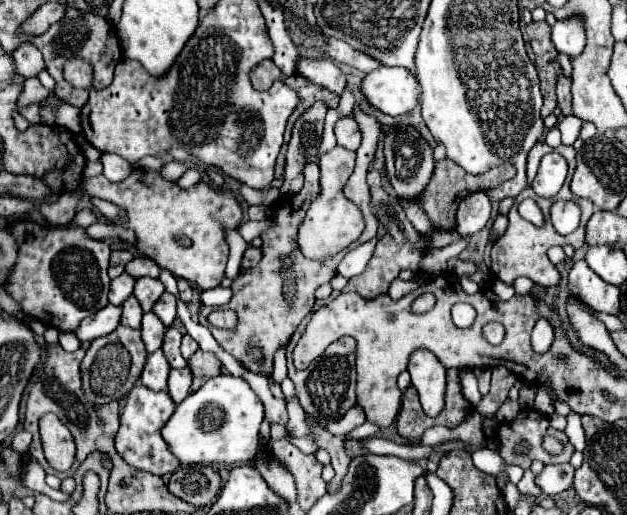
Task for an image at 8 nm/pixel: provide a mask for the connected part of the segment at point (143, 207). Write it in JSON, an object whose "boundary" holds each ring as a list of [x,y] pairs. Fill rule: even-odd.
{"boundary":[[[136,168],[122,182],[110,182],[106,176],[84,178],[80,181],[78,190],[64,192],[60,194],[59,198],[52,200],[52,202],[34,202],[34,210],[40,212],[48,224],[52,224],[52,226],[66,226],[68,222],[72,222],[72,218],[74,218],[74,206],[76,206],[76,202],[79,202],[83,194],[90,194],[90,196],[96,196],[96,198],[114,202],[114,204],[122,206],[128,212],[128,220],[126,222],[120,222],[120,224],[124,224],[126,228],[132,228],[136,232],[136,236],[138,236],[136,248],[138,248],[140,254],[144,254],[144,256],[136,256],[134,260],[130,260],[126,264],[126,272],[132,278],[142,278],[142,276],[158,278],[160,268],[166,268],[174,276],[186,278],[188,282],[200,286],[202,290],[208,290],[208,288],[218,286],[220,280],[224,278],[224,268],[226,268],[226,260],[228,260],[228,244],[224,240],[224,230],[226,228],[236,228],[240,224],[240,220],[242,220],[242,210],[240,210],[240,204],[238,204],[238,200],[236,200],[234,194],[220,192],[216,188],[210,188],[210,184],[206,184],[206,182],[198,182],[196,186],[192,186],[188,190],[182,190],[182,188],[178,188],[176,182],[164,180],[158,172],[142,172],[140,168]],[[182,234],[192,240],[192,246],[190,248],[176,244],[174,238],[176,236],[182,236]]]}

